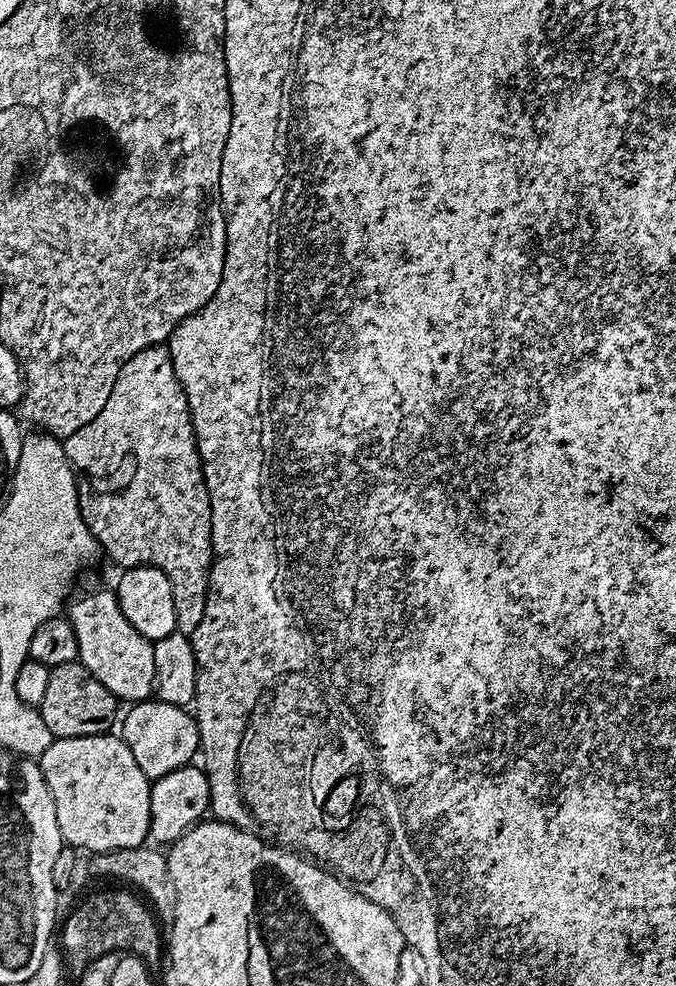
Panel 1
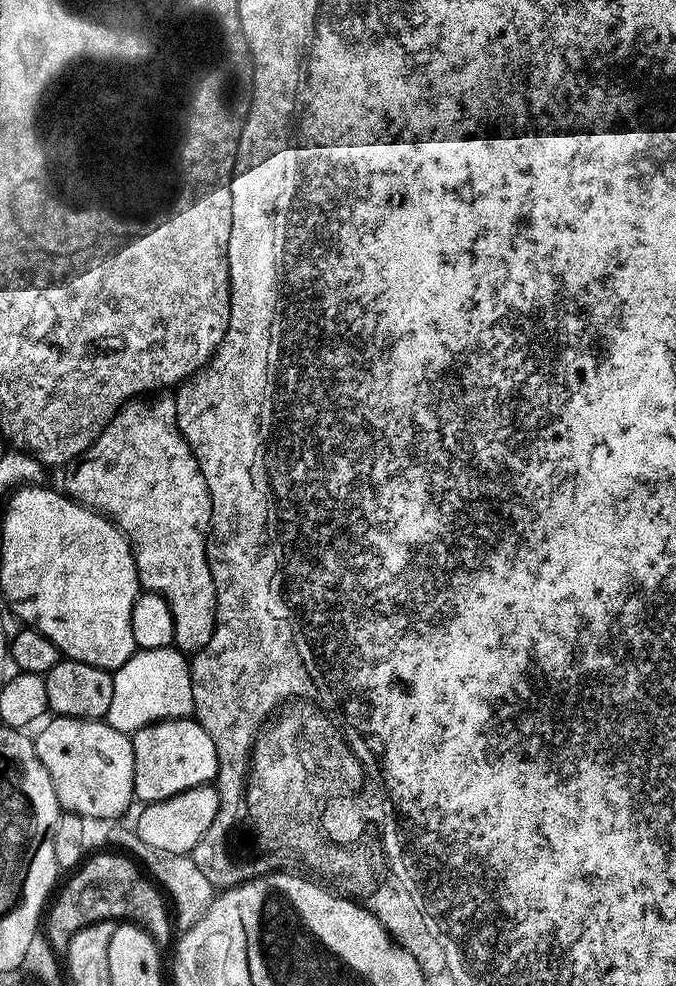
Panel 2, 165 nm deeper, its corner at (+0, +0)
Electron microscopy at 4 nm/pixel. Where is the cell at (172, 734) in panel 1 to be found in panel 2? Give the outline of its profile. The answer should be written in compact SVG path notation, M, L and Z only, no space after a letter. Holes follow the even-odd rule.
M195 718L159 720L131 733L134 750L134 796L144 804L162 802L182 790L212 784L218 770L218 754L210 734Z

